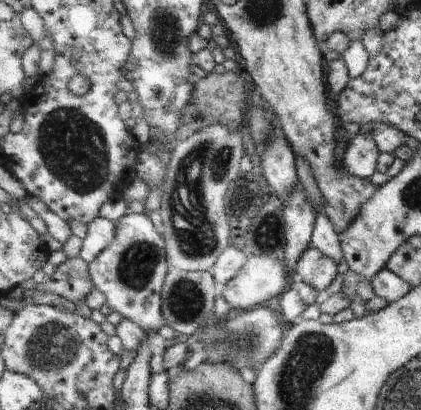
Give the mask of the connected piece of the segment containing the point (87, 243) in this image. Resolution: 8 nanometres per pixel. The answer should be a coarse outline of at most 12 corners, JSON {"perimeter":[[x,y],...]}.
{"perimeter":[[114,221],[87,225],[78,257],[91,264],[115,239]]}

